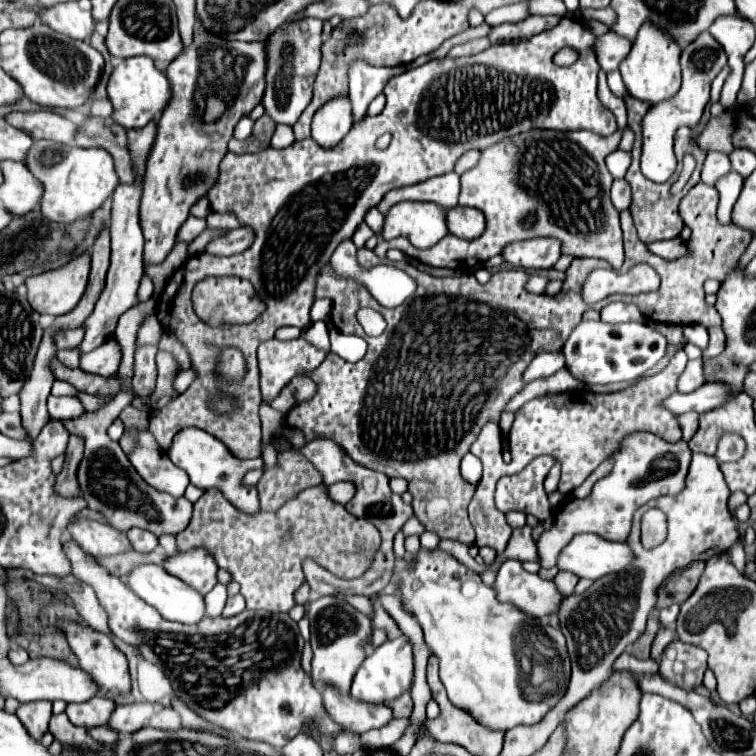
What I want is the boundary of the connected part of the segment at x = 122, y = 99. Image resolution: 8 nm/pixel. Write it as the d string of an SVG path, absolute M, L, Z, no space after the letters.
M134 56L134 58L122 60L114 68L114 72L112 72L110 80L108 80L108 98L110 98L112 106L114 106L112 120L116 124L120 124L126 130L142 128L150 120L158 118L158 114L168 104L168 100L170 100L170 84L168 84L168 78L154 66L152 58Z

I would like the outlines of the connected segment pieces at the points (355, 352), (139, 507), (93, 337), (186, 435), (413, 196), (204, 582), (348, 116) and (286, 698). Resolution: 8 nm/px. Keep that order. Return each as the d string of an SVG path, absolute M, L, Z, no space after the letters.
M334 328L330 330L330 350L348 362L358 362L366 354L366 342L358 336L346 336Z
M124 388L108 406L96 412L84 412L84 416L76 416L76 420L62 420L64 428L68 428L70 432L86 440L84 458L78 468L80 490L88 506L94 510L100 510L106 516L108 524L120 532L128 532L130 528L136 526L136 528L150 530L156 536L162 536L162 534L178 536L192 518L192 502L188 502L186 498L174 498L166 492L158 492L156 488L150 488L132 468L120 444L110 440L106 434L106 428L132 402L132 398L134 398L132 392Z
M118 184L116 192L112 194L112 220L110 220L110 236L112 236L112 264L106 276L106 288L102 290L94 312L86 318L84 322L84 340L78 346L80 354L86 354L100 344L104 344L108 338L112 338L116 322L120 314L124 314L128 308L138 304L136 292L138 292L138 282L144 274L142 260L138 260L138 250L144 248L144 236L140 228L140 218L138 218L138 208L140 208L140 196L142 196L142 184Z
M184 428L182 432L178 432L172 440L172 446L168 448L168 456L178 468L182 468L190 476L190 484L202 490L208 488L220 490L226 496L226 500L230 500L238 510L246 514L260 512L256 486L242 486L242 476L249 470L262 468L264 466L262 457L247 460L236 458L220 440L216 440L212 434L200 428Z
M448 172L444 176L436 176L432 180L424 180L424 184L412 184L408 188L396 188L388 192L376 206L382 214L388 212L390 206L402 200L422 200L422 202L436 202L442 208L452 208L458 204L460 194L460 176L456 172Z
M202 548L190 550L190 552L178 552L176 556L170 556L164 562L164 568L168 574L184 580L188 586L196 588L202 596L206 596L216 586L216 572L218 566L214 560L210 560L210 554Z
M348 98L326 102L312 120L312 138L322 148L334 148L352 128L352 106Z
M64 540L64 552L68 552L68 560L72 564L72 576L80 582L94 588L94 594L100 606L108 614L110 632L122 642L136 646L144 660L162 668L162 672L170 678L176 696L190 706L196 714L208 720L214 728L228 730L248 740L264 740L276 748L286 746L298 732L302 732L302 724L306 718L312 718L314 724L320 726L326 734L338 734L342 728L332 722L322 706L322 694L314 688L312 678L302 670L300 656L304 638L298 630L298 624L288 614L272 614L264 610L244 610L232 618L208 618L200 620L200 624L180 624L164 620L156 608L148 608L136 594L132 594L120 578L110 574L98 560L86 554L74 540Z

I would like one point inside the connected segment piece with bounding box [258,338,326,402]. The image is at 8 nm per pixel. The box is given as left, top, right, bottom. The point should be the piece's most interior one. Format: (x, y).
(279, 361)

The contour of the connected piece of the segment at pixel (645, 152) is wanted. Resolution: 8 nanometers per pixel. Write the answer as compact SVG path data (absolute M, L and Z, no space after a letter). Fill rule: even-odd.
M700 34L692 44L688 44L682 50L682 88L678 90L672 100L664 100L648 110L642 122L642 132L644 132L644 146L642 146L642 174L650 178L652 182L666 182L674 170L676 170L676 158L672 150L674 142L674 132L680 126L696 126L702 118L702 112L710 100L710 84L718 76L718 72L726 66L728 58L724 48L708 34Z

